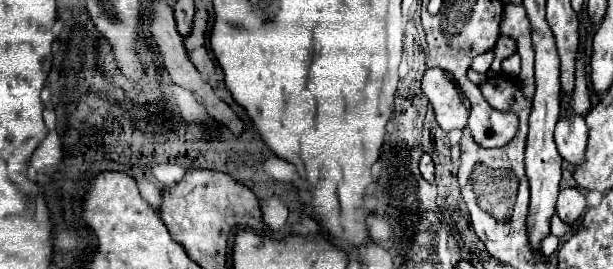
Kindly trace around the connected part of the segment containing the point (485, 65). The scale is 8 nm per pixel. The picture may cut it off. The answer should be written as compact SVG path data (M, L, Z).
M487 50L485 54L479 54L479 56L473 60L471 68L473 68L473 70L477 70L477 72L483 72L483 74L485 74L485 72L491 68L493 58L495 58L493 50Z

